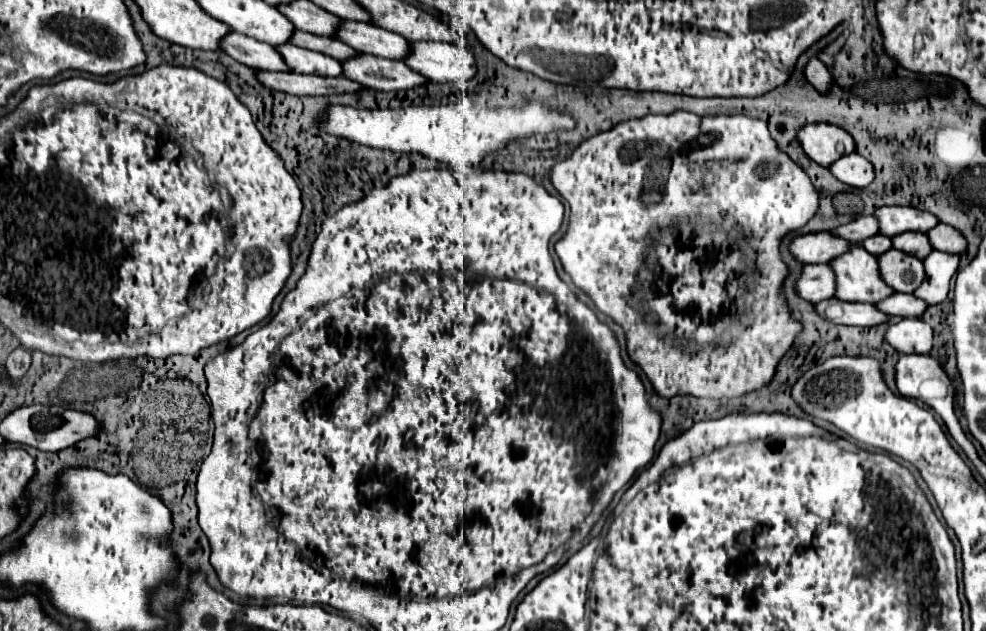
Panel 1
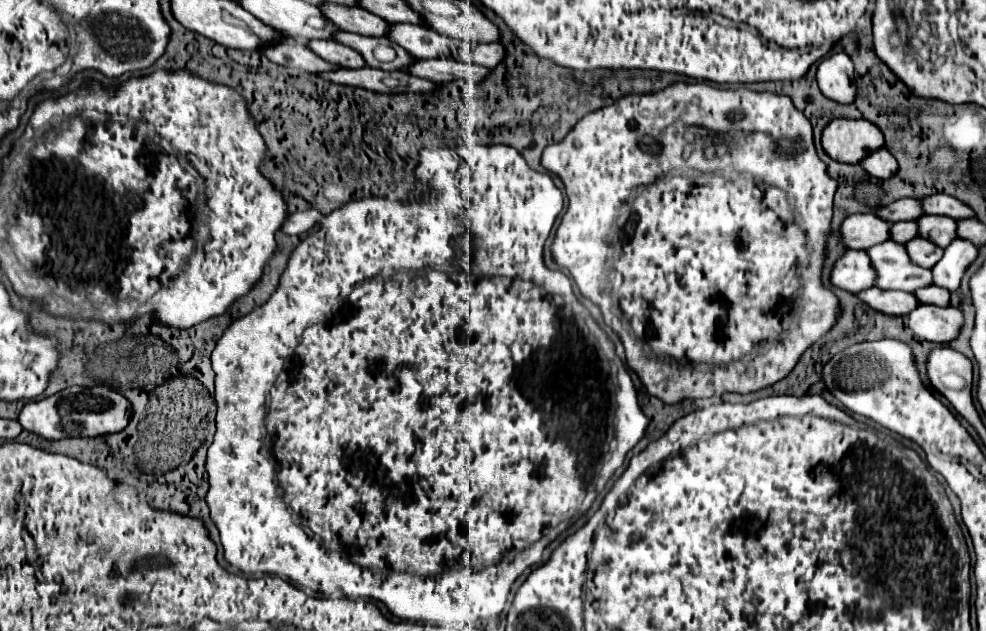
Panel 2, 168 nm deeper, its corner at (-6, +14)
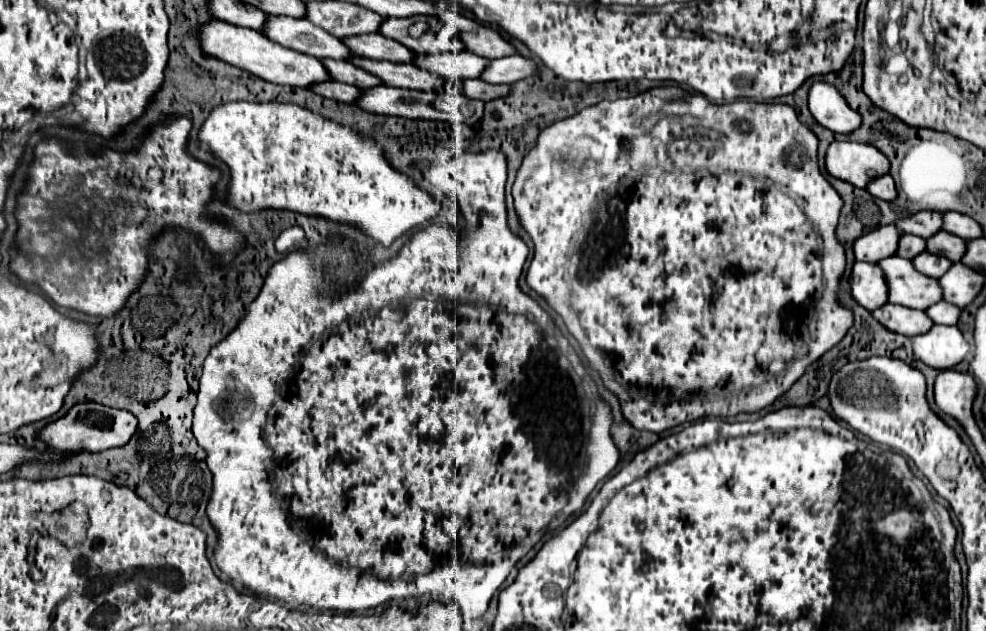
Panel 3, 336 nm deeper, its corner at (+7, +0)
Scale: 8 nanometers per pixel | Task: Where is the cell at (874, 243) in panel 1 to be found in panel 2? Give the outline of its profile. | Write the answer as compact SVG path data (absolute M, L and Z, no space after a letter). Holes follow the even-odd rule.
M896 222L892 224L890 232L892 232L892 240L906 244L918 236L918 224L916 222Z

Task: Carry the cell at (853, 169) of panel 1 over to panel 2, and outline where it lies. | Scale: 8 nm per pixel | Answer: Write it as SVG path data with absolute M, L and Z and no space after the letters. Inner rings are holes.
M880 148L862 160L862 168L880 180L888 180L898 172L898 162L886 148Z

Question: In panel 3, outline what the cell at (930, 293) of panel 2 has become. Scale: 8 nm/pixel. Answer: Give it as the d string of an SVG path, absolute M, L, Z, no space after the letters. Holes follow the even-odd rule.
M937 302L935 306L929 306L925 312L935 324L957 324L961 308L949 302Z

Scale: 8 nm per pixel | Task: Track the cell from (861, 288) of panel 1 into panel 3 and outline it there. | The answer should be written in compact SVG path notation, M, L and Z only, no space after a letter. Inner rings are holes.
M891 256L877 262L887 280L887 296L891 304L901 304L915 310L927 310L941 300L941 288L935 278L917 272L911 260Z

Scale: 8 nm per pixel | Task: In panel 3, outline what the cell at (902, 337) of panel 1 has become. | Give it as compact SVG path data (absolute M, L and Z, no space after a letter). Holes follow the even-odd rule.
M931 326L929 332L913 336L913 354L931 368L945 370L959 364L967 352L969 344L957 326Z

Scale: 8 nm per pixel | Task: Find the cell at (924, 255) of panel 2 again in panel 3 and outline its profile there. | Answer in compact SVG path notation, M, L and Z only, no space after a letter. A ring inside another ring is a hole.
M927 252L919 254L919 256L917 256L915 260L911 260L911 262L913 262L915 270L919 270L921 274L927 274L927 276L931 276L931 278L943 276L943 274L949 270L949 266L951 266L951 262L949 262L947 258L935 256L935 254L927 254Z

